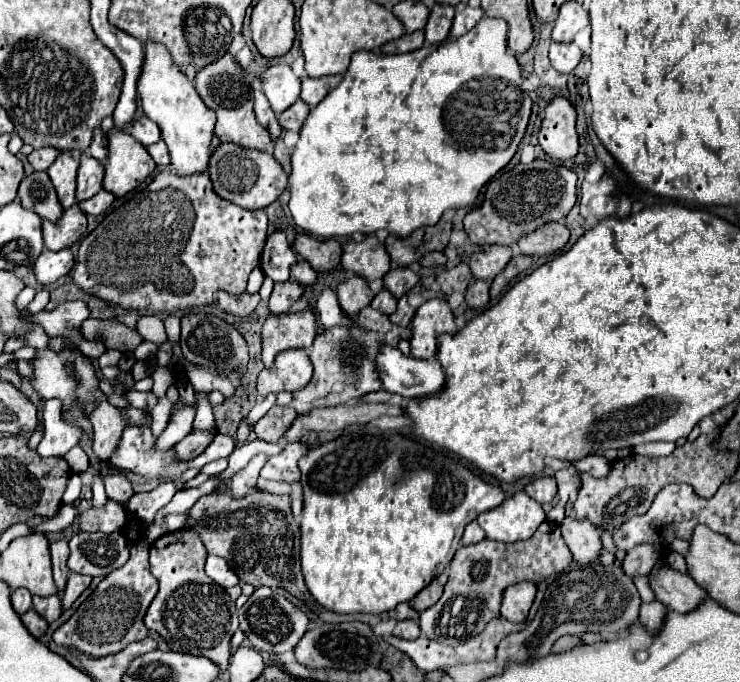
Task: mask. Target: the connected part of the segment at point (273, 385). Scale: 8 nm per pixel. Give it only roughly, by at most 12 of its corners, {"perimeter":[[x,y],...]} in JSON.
{"perimeter":[[286,349],[258,375],[258,393],[296,391],[312,377],[304,349]]}

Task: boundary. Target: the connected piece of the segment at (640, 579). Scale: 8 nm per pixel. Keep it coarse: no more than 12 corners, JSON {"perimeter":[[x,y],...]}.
{"perimeter":[[636,576],[633,581],[642,601],[655,600],[646,576]]}

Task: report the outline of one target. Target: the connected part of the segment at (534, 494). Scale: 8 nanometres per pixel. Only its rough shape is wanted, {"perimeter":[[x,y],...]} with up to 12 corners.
{"perimeter":[[538,477],[526,485],[526,493],[538,503],[556,497],[554,477]]}

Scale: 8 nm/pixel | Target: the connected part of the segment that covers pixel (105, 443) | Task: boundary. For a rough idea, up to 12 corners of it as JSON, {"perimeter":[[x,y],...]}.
{"perimeter":[[102,403],[88,419],[92,449],[102,461],[116,449],[126,423],[152,423],[146,411],[132,407],[122,415]]}

